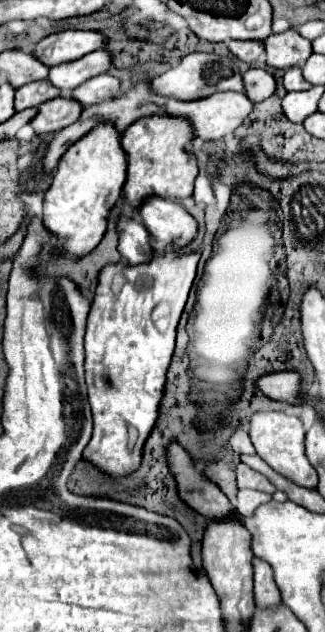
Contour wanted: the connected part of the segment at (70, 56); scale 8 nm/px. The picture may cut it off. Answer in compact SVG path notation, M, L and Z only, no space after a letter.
M83 31L83 33L53 33L37 43L35 55L47 67L55 67L67 61L77 61L87 53L97 49L105 49L109 39L99 31Z

